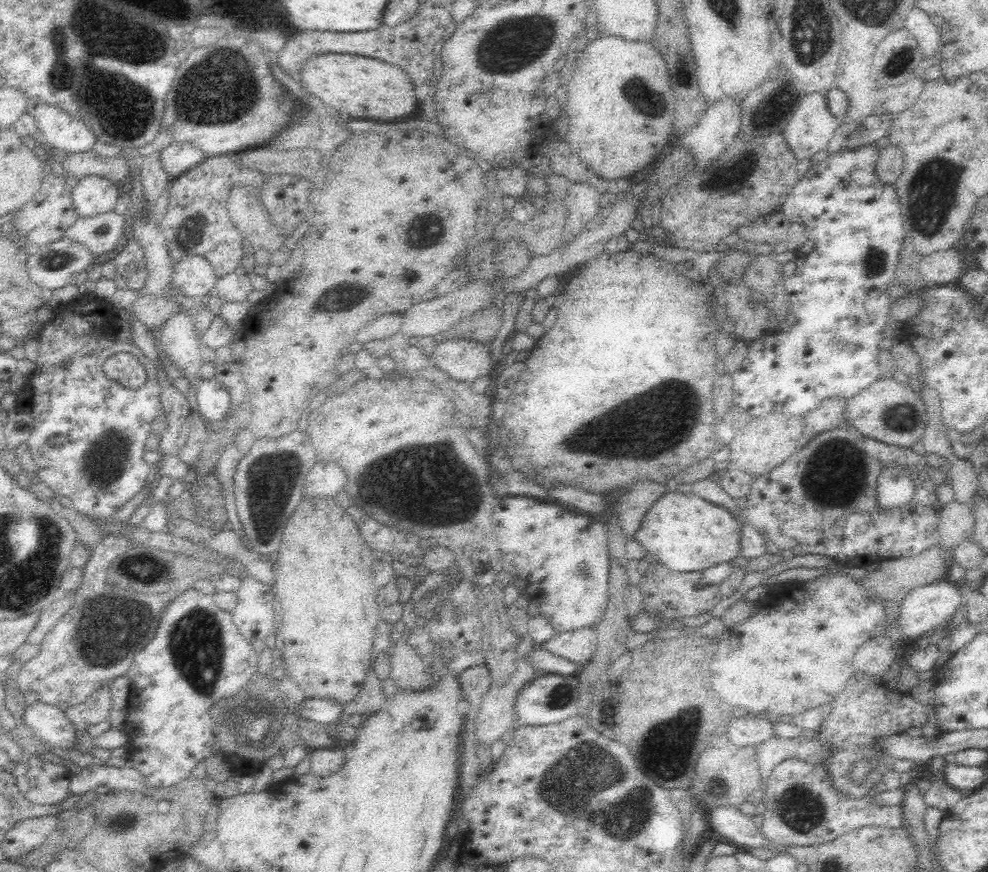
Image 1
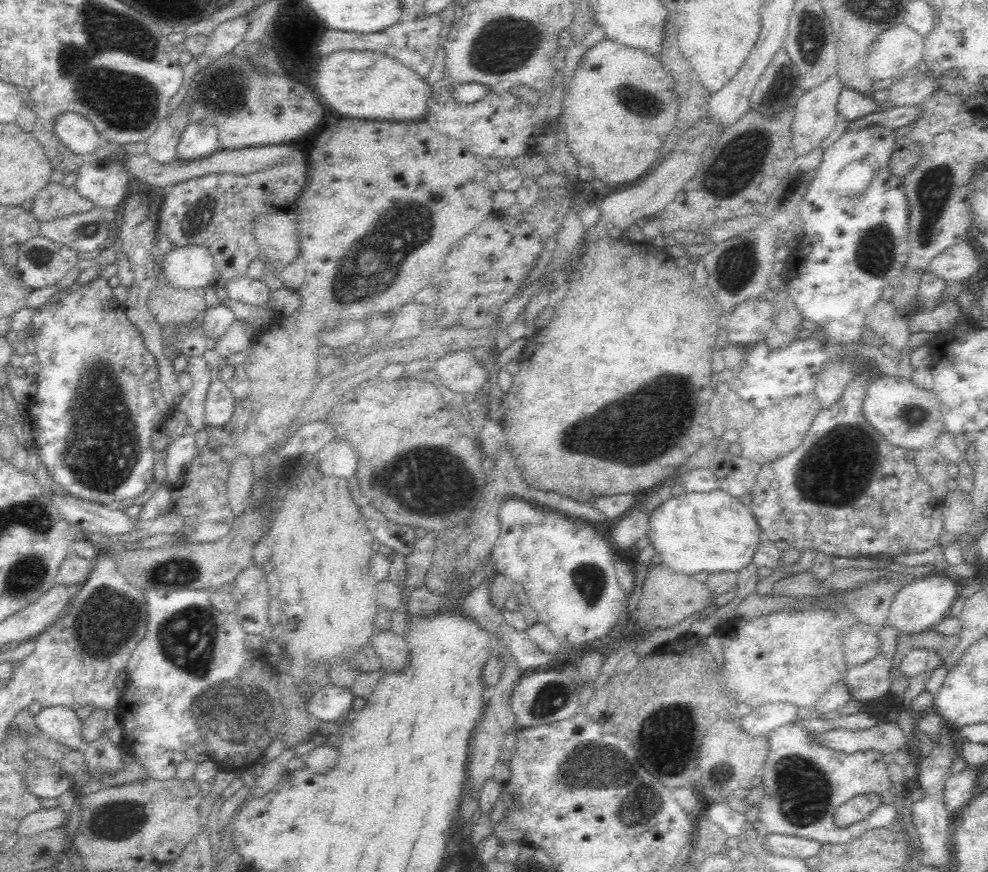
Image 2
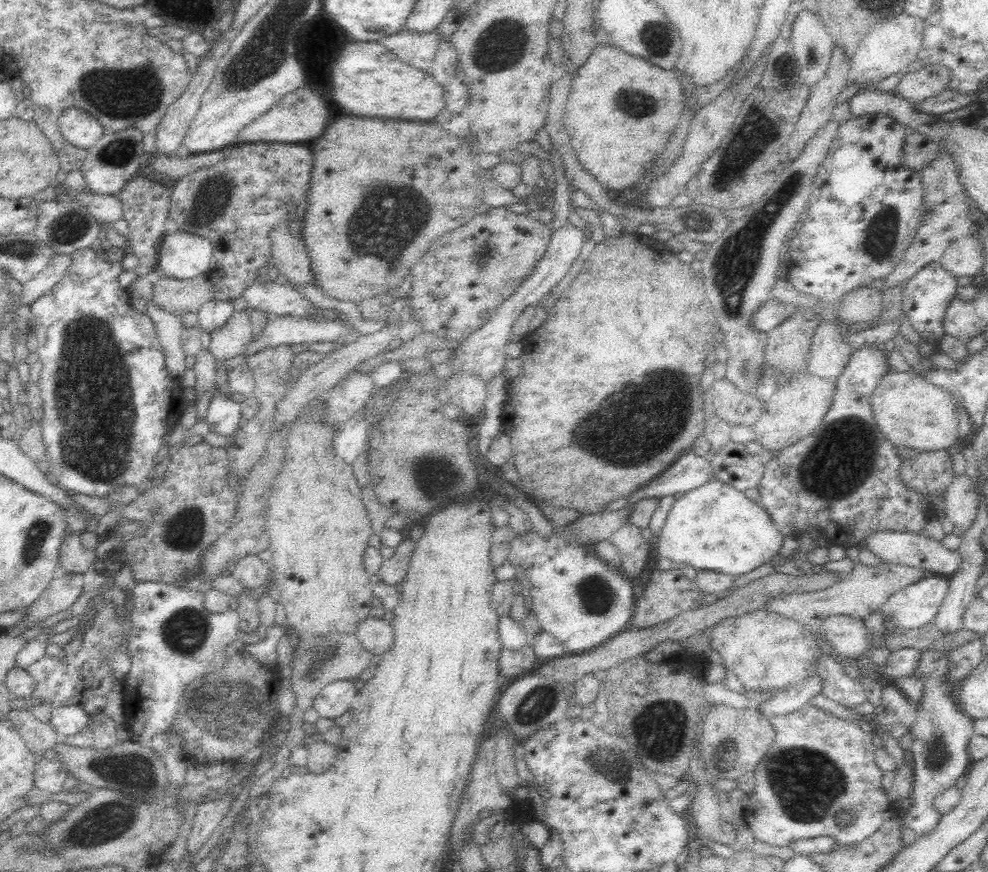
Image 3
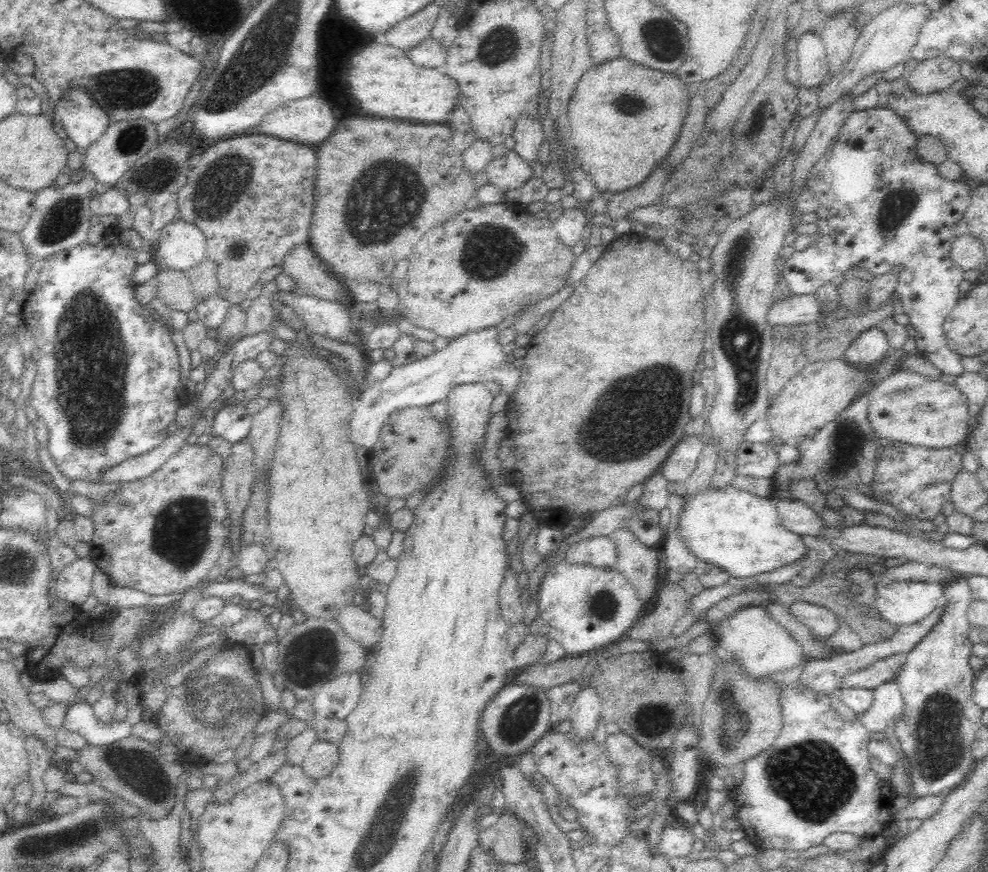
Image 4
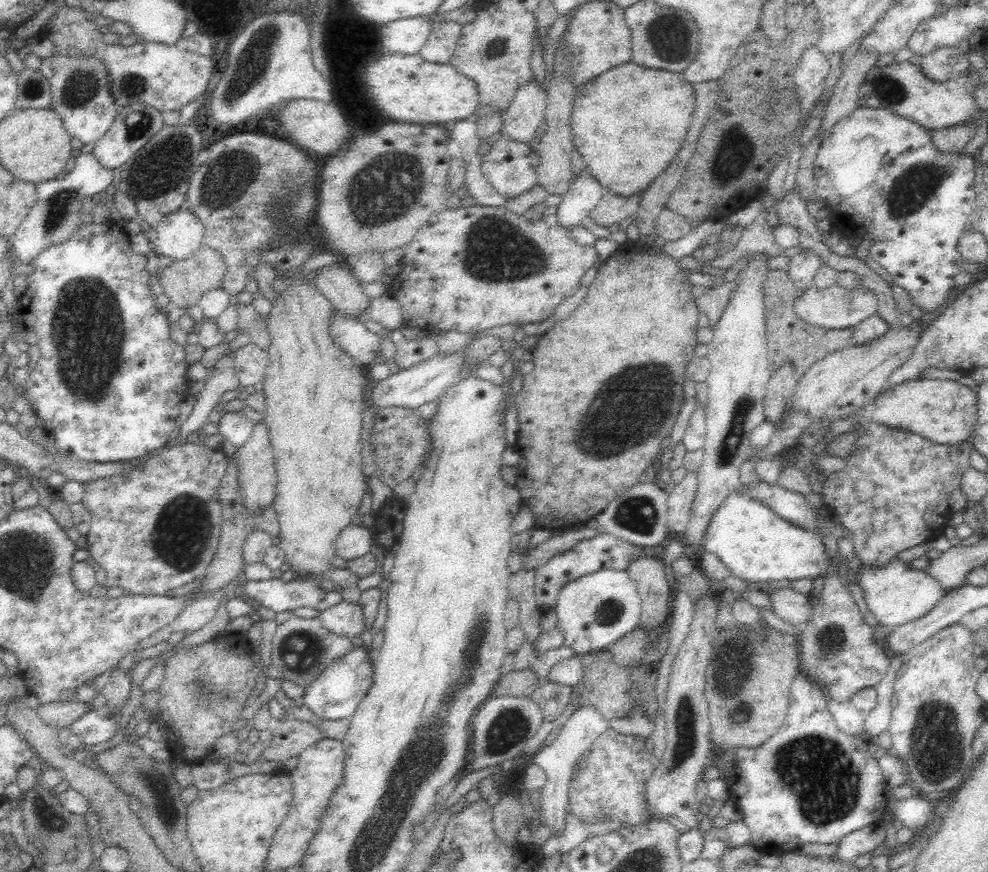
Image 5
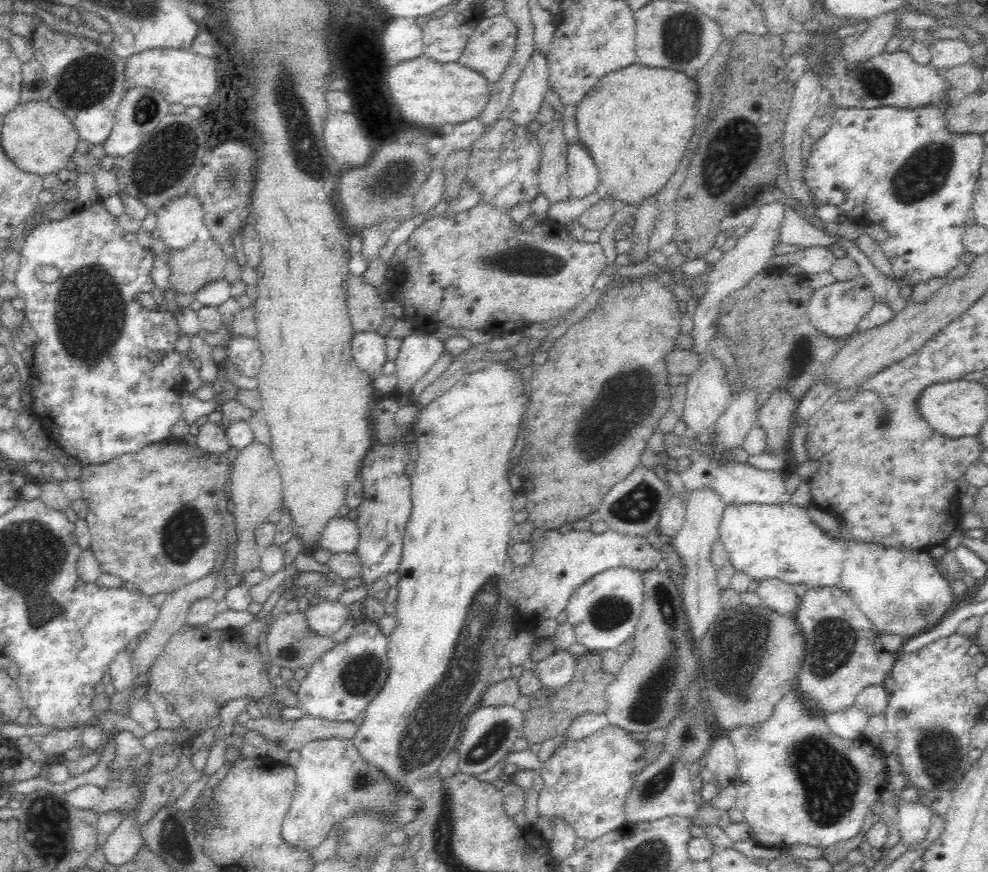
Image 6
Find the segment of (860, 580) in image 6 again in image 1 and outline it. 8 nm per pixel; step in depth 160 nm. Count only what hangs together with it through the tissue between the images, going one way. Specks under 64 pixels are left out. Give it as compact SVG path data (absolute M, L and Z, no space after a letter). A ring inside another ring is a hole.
M690 491L666 492L662 498L659 498L646 510L642 524L631 540L632 544L644 546L648 554L656 556L660 562L664 562L670 570L674 572L694 572L694 570L704 570L714 564L732 560L740 555L740 537L741 526L738 521L728 514L728 510L722 506L716 506ZM950 579L936 581L911 590L899 604L898 626L894 633L904 638L916 638L934 632L940 624L944 624L958 610L964 598L955 582Z

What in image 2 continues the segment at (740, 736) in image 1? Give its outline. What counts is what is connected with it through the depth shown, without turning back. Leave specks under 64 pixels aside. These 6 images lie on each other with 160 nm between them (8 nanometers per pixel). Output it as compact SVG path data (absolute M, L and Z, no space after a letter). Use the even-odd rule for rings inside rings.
M766 704L752 710L752 714L736 718L741 730L749 736L768 736L770 730L796 721L794 704Z

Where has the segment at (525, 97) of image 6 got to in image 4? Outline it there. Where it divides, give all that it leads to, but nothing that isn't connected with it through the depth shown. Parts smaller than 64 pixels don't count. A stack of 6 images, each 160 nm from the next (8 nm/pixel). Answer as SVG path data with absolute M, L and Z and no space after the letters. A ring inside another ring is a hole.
M522 115L514 127L510 145L520 158L531 165L537 160L538 152L540 152L544 140L542 123L540 123L539 118L532 119L532 117Z

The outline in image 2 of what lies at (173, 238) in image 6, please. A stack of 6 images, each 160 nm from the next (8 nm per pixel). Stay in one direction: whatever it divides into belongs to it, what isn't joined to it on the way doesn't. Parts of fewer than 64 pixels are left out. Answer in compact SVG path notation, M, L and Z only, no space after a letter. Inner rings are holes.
M206 247L172 248L163 261L164 277L178 289L204 290L216 282L216 265Z

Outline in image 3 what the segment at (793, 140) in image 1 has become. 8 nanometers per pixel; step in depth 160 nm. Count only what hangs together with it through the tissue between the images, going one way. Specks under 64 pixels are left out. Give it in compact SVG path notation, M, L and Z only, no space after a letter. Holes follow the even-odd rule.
M835 47L834 52L832 52L830 66L826 71L826 74L816 83L810 87L810 94L806 98L806 104L800 112L800 116L795 124L795 128L791 137L789 138L788 148L788 158L790 161L798 158L800 153L804 150L804 147L815 137L815 134L823 129L830 121L833 120L833 111L839 105L836 102L836 98L844 90L847 82L847 74L849 71L849 64L846 61L848 56L841 48Z

